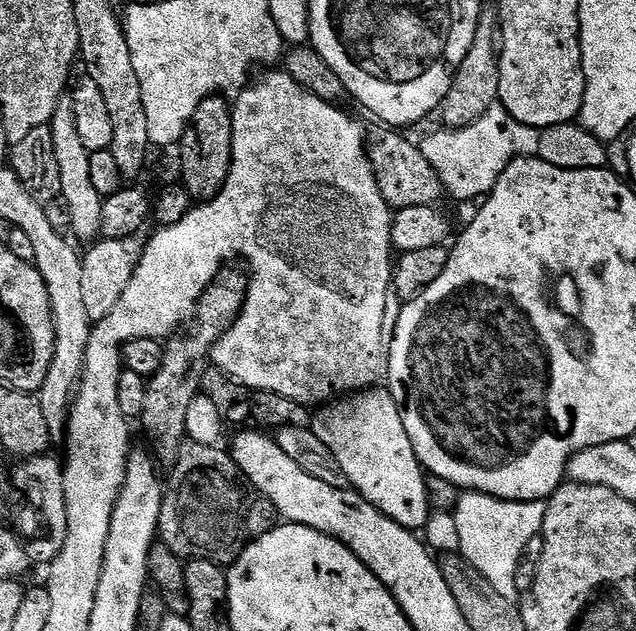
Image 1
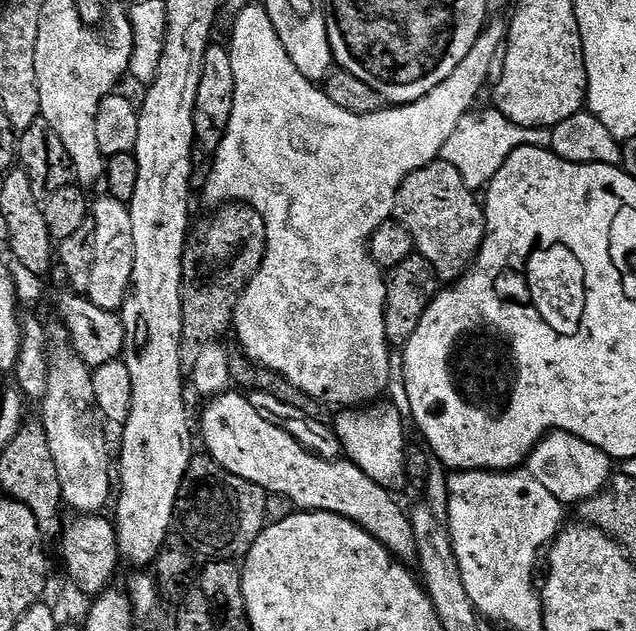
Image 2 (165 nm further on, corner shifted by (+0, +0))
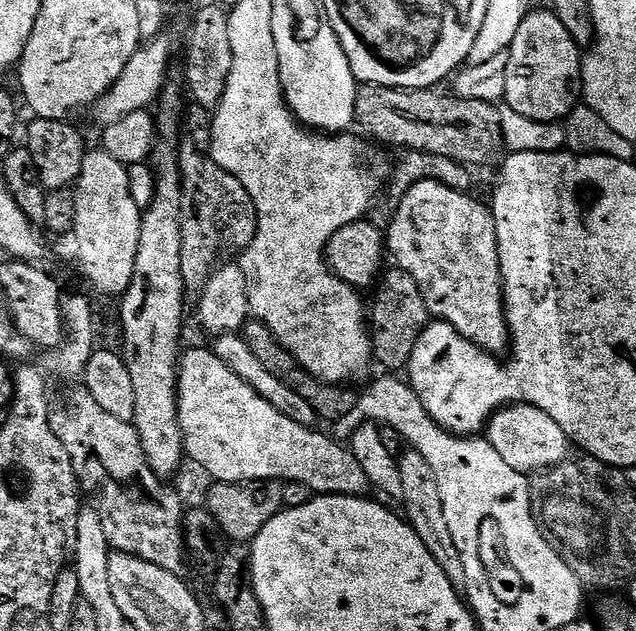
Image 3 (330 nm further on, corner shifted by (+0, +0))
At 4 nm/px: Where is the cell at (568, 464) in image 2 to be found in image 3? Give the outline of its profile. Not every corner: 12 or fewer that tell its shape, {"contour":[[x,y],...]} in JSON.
{"contour":[[510,404],[486,438],[512,469],[545,472],[570,456],[550,414]]}

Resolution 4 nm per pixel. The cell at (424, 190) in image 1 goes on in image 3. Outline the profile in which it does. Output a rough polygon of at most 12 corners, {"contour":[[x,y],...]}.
{"contour":[[429,178],[399,197],[386,252],[429,317],[509,347],[487,203]]}

